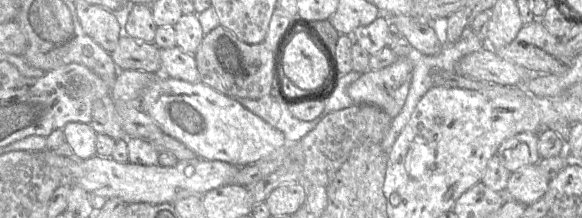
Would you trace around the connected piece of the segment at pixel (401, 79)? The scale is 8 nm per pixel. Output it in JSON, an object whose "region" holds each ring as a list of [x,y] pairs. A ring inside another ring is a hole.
{"region":[[[399,57],[393,64],[380,70],[367,70],[349,85],[347,92],[354,104],[371,104],[383,109],[392,118],[397,116],[408,95],[414,69],[413,57]]]}

